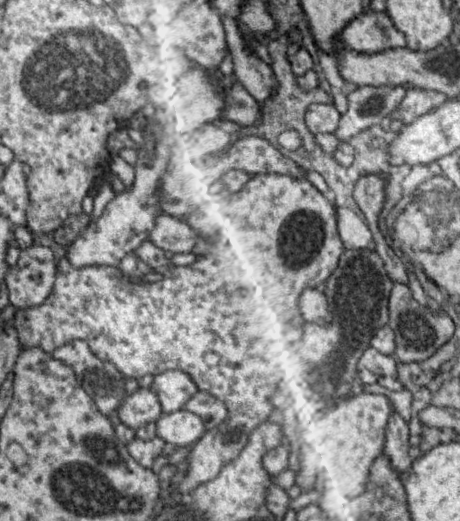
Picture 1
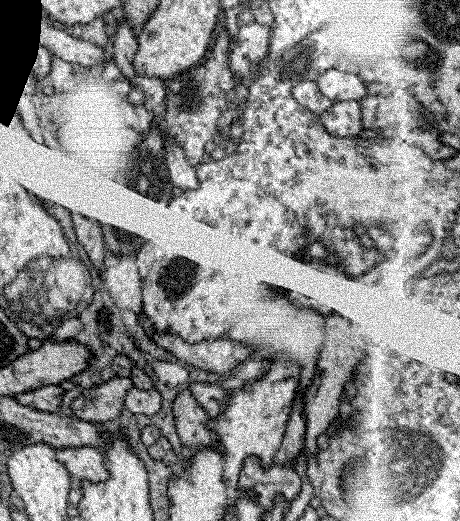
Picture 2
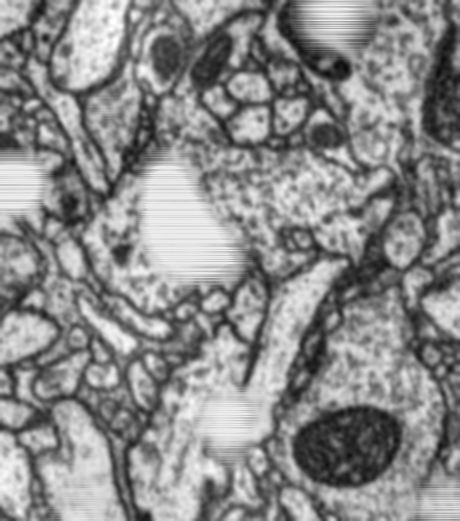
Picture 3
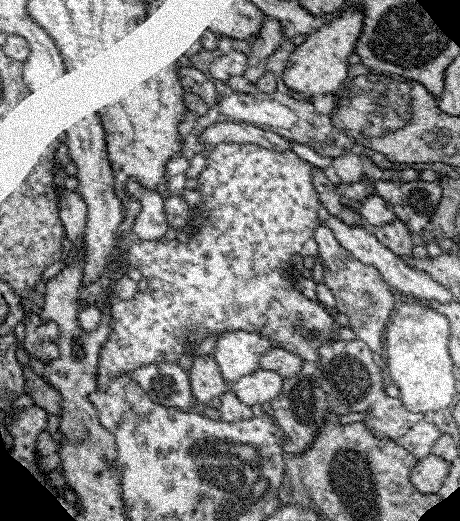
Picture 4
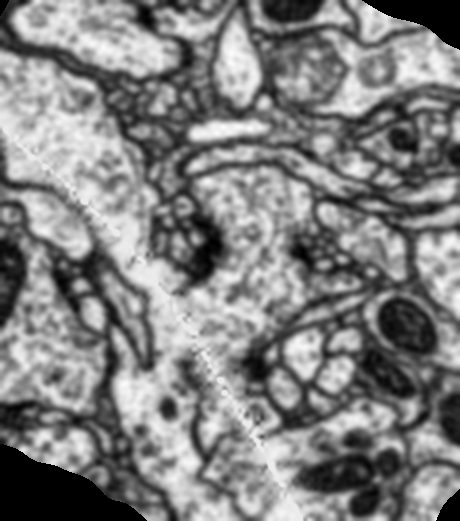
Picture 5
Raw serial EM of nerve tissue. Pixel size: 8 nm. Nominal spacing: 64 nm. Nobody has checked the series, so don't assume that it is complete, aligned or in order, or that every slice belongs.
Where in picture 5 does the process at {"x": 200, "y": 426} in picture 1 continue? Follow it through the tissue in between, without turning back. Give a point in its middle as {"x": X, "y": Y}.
{"x": 337, "y": 372}

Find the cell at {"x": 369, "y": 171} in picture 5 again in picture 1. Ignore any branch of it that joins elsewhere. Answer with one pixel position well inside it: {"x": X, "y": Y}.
{"x": 382, "y": 340}

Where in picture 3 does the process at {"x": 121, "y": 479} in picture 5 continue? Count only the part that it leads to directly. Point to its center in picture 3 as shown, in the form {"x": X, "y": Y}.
{"x": 427, "y": 183}

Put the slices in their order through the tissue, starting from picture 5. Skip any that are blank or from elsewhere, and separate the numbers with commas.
5, 4, 3, 2, 1

